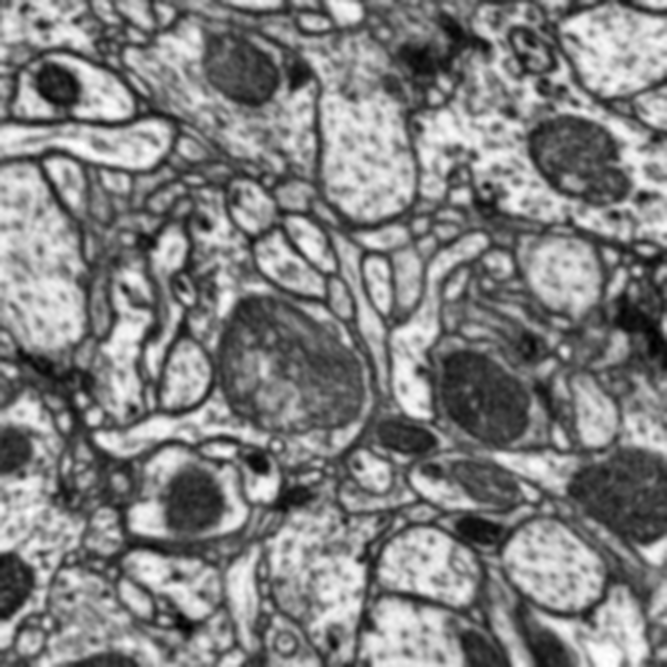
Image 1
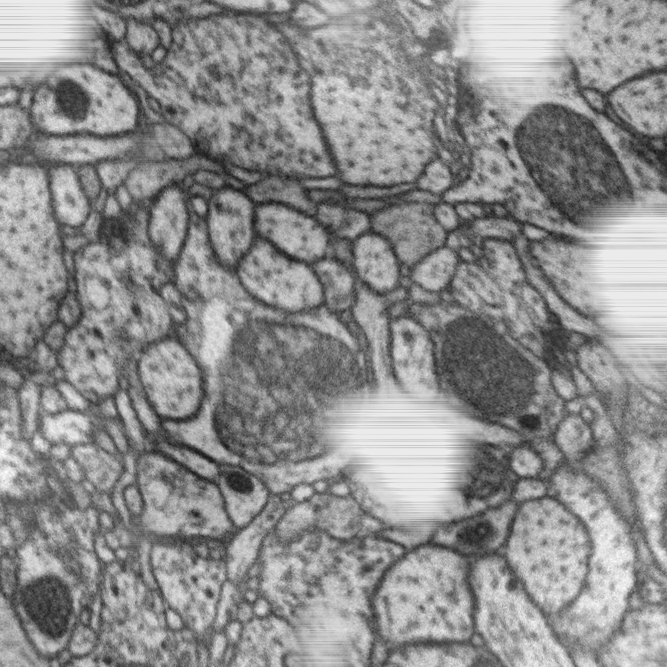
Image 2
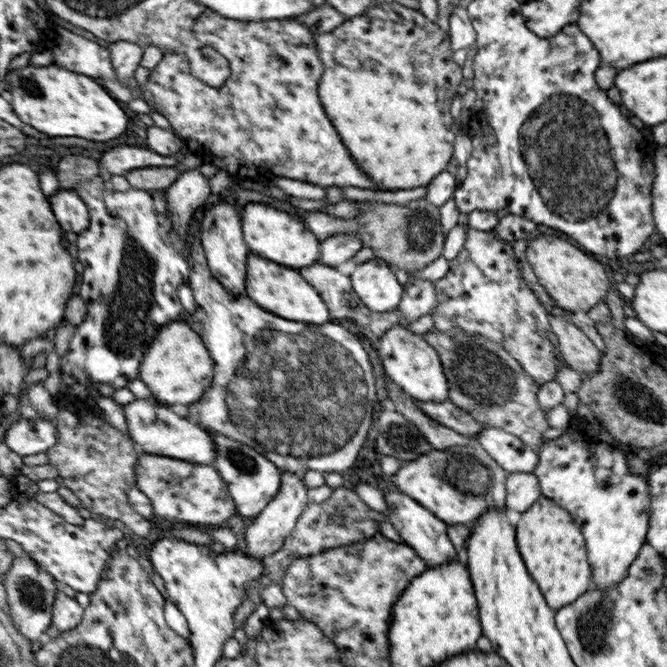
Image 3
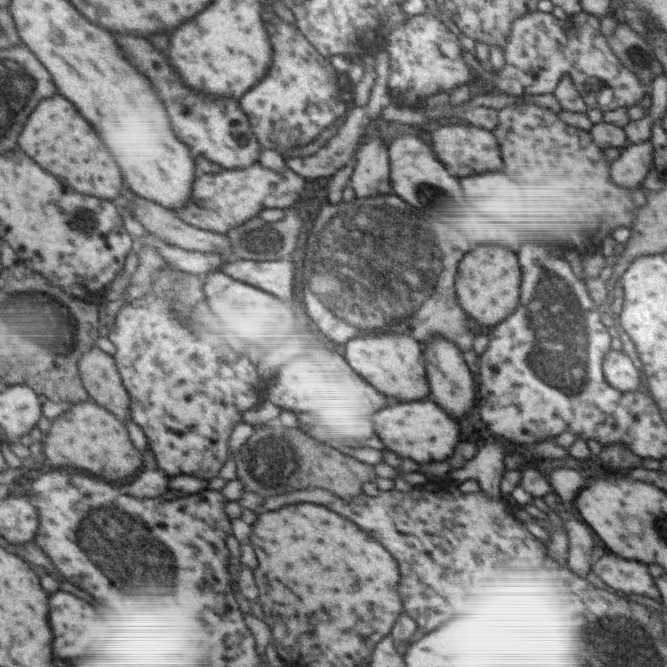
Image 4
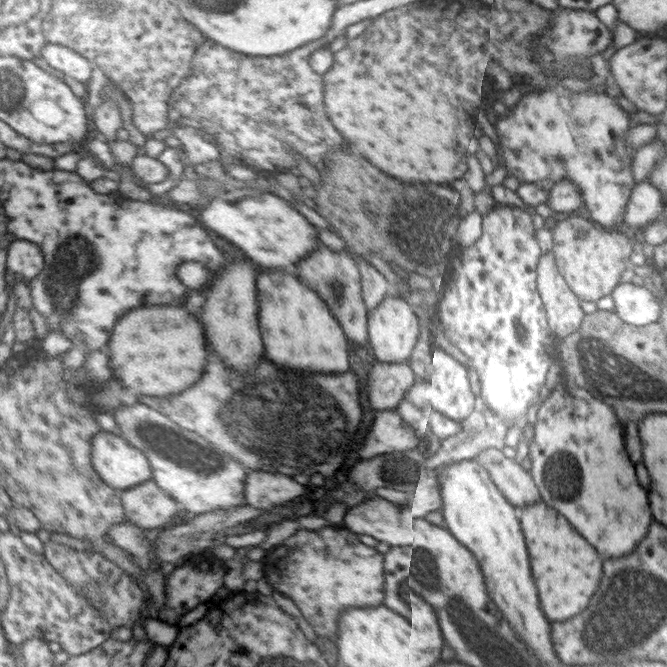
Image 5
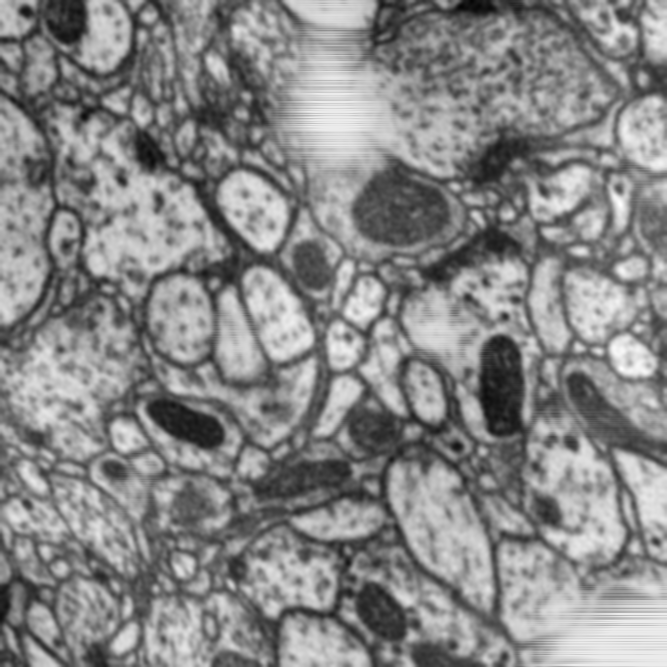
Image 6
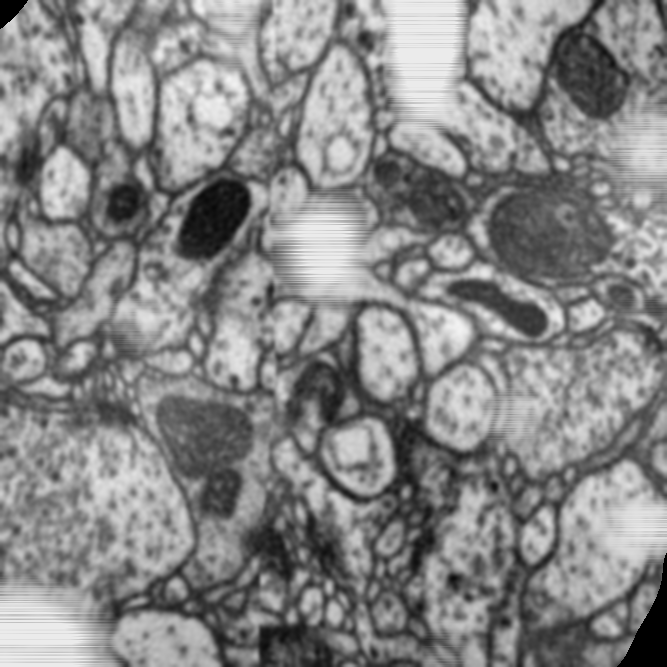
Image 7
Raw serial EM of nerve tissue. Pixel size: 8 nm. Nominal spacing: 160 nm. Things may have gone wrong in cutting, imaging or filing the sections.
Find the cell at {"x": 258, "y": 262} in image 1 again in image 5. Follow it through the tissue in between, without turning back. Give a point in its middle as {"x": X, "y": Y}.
{"x": 300, "y": 331}

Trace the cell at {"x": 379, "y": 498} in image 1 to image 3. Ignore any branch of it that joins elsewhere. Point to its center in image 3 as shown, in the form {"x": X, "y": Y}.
{"x": 344, "y": 518}

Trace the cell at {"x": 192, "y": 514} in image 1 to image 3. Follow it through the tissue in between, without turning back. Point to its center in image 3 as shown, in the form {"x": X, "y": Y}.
{"x": 185, "y": 493}

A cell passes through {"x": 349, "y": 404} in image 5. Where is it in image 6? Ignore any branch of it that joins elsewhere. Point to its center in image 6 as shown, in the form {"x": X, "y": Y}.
{"x": 272, "y": 414}

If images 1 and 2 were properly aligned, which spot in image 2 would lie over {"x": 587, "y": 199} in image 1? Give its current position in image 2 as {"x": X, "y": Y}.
{"x": 582, "y": 211}

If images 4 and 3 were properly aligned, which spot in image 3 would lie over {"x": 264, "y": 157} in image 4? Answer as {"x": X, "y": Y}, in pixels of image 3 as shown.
{"x": 392, "y": 521}

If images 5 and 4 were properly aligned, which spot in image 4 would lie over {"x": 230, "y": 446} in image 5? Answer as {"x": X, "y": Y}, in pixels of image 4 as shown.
{"x": 415, "y": 227}

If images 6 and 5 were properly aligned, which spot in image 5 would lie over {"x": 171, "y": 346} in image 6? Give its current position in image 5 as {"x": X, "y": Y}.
{"x": 149, "y": 365}

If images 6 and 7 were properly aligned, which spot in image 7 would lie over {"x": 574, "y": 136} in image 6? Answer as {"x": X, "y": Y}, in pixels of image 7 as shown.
{"x": 29, "y": 402}

